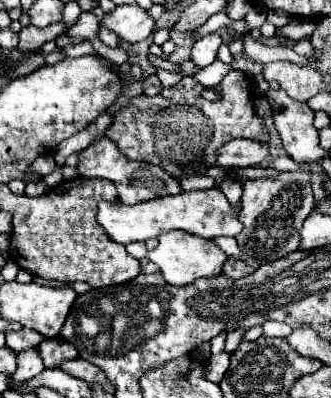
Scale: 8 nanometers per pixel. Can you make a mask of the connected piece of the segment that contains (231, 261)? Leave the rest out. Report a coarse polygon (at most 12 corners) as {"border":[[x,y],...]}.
{"border":[[228,257],[223,272],[233,279],[255,271],[251,266]]}

